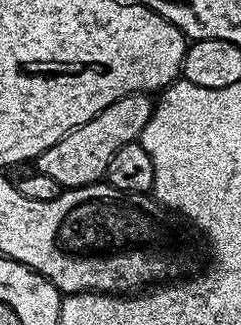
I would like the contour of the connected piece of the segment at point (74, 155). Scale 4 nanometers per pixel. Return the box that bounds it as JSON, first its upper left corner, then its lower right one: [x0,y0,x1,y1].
[35,93,154,188]

